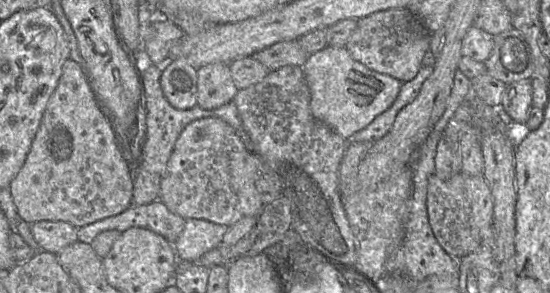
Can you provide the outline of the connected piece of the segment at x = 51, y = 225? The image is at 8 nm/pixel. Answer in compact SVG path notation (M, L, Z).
M39 221L31 224L31 232L41 250L53 254L78 241L78 228L63 221Z

